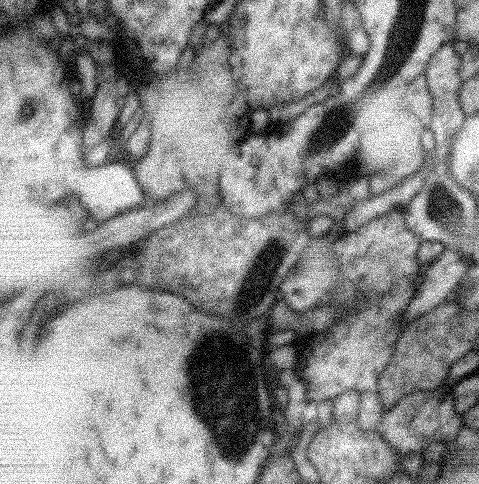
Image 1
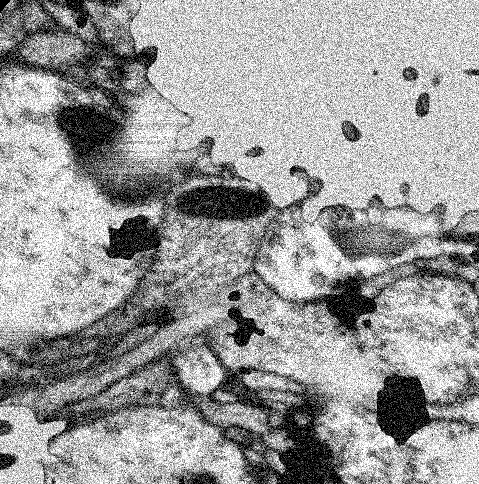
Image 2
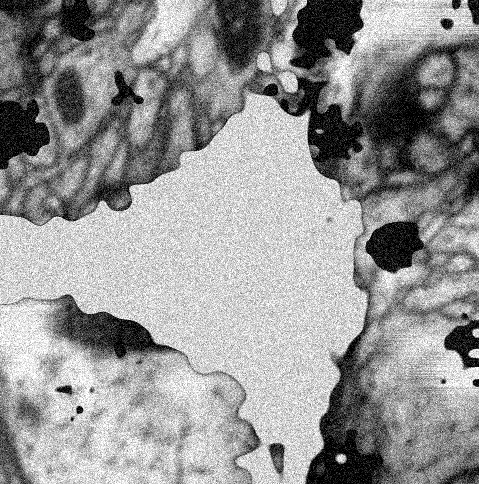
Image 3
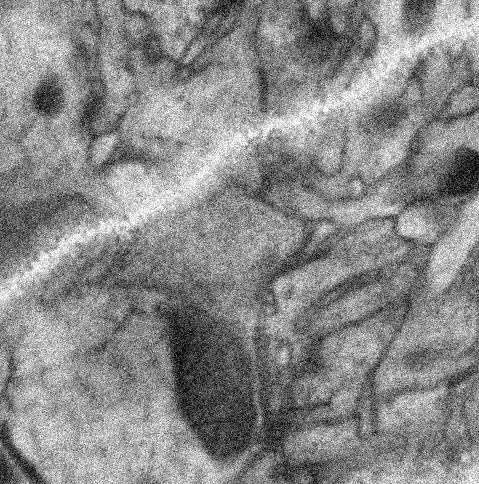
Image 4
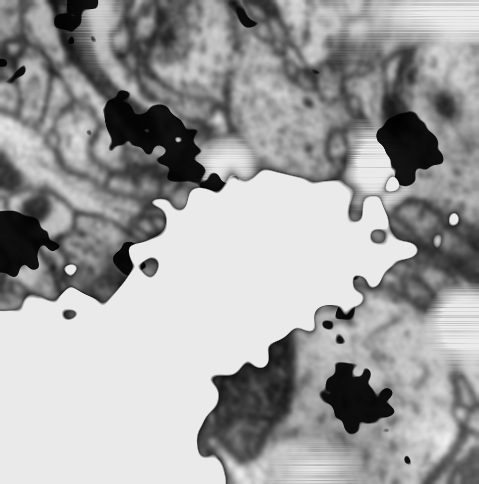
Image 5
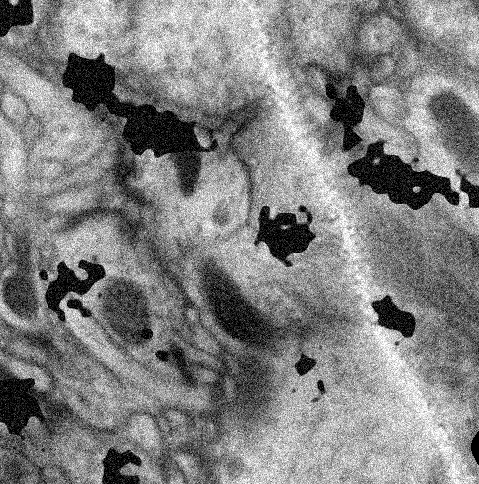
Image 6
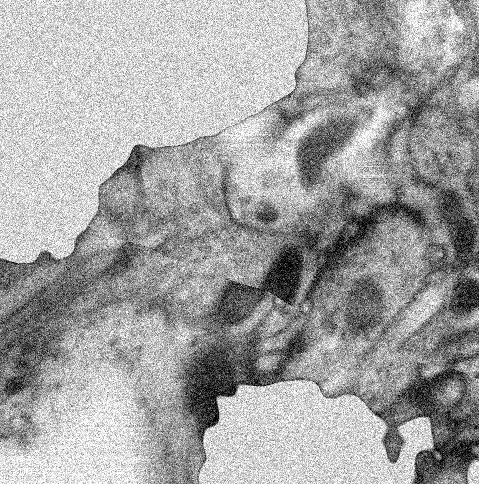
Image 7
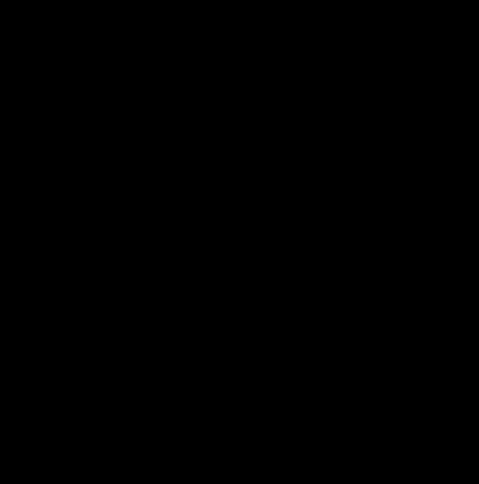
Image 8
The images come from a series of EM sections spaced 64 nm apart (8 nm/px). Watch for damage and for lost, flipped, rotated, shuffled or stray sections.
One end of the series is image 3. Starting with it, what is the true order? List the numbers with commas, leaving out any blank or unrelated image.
3, 4, 5, 1, 2, 7, 6

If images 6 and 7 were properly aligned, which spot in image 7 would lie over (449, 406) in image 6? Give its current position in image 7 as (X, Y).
(11, 408)

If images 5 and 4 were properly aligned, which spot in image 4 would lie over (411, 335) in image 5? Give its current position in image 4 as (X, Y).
(58, 339)

